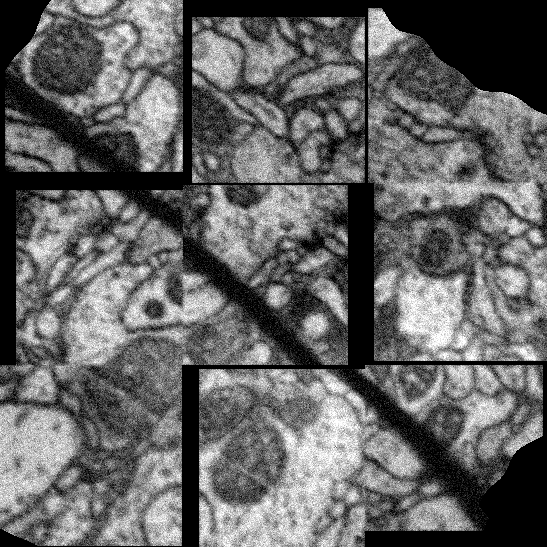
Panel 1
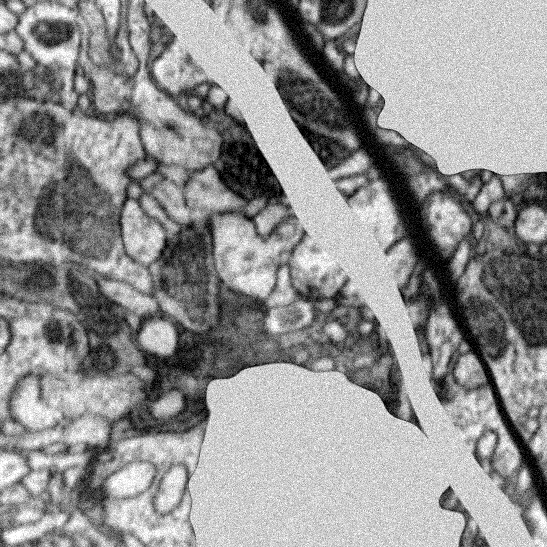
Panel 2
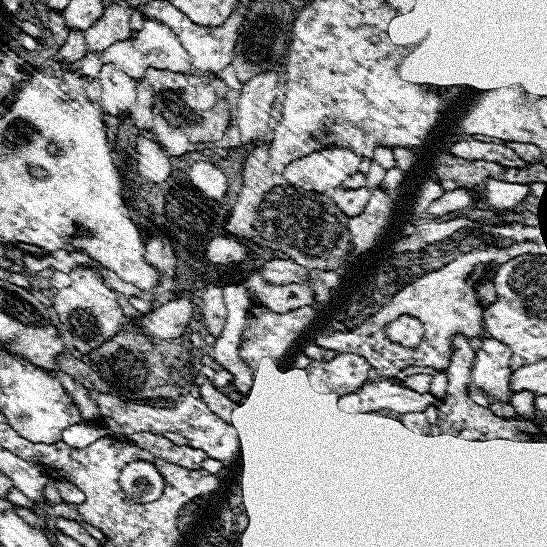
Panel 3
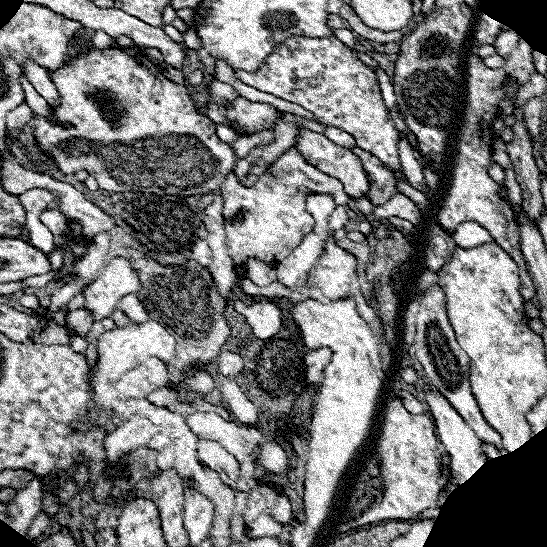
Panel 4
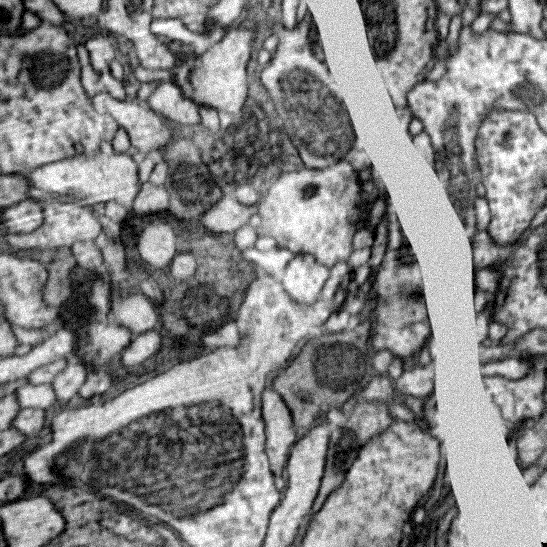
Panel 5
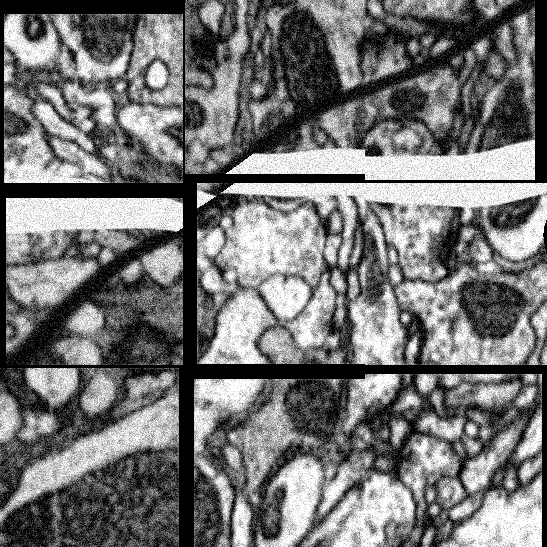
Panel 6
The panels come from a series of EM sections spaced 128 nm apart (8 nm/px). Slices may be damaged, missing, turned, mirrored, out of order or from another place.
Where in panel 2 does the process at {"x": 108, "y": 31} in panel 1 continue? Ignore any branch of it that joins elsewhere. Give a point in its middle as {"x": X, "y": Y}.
{"x": 329, "y": 7}

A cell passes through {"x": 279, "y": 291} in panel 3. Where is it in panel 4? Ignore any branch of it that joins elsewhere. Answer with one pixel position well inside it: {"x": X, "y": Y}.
{"x": 263, "y": 274}

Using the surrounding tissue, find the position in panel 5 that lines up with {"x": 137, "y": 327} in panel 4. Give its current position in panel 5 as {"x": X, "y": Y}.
{"x": 161, "y": 175}

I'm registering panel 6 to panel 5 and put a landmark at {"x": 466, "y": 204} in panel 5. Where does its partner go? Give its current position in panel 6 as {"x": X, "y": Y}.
{"x": 377, "y": 255}

